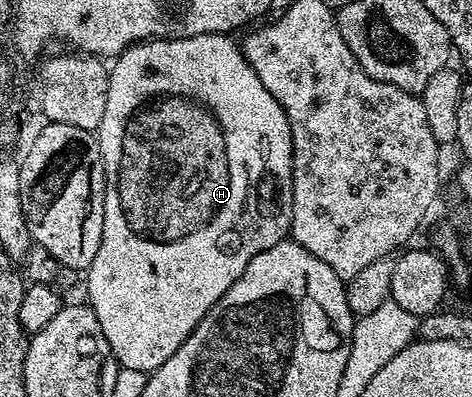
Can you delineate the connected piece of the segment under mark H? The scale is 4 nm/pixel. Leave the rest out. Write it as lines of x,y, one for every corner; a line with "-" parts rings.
226,33
183,39
147,39
123,51
109,68
108,105
104,108
104,121
96,132
106,170
104,233
100,249
96,249
96,257
85,272
84,283
86,279
86,291
90,294
88,305
96,313
96,321
100,321
104,337
108,337
110,353
116,357
119,368
149,373
164,365
164,361
168,361
168,357
184,345
212,305
216,305
216,301
232,289
240,273
244,273
248,261
252,261
256,253
272,249
272,245
290,235
294,208
294,134
276,97
264,89
264,81
256,77
256,69
252,69
241,46
230,39
233,38

